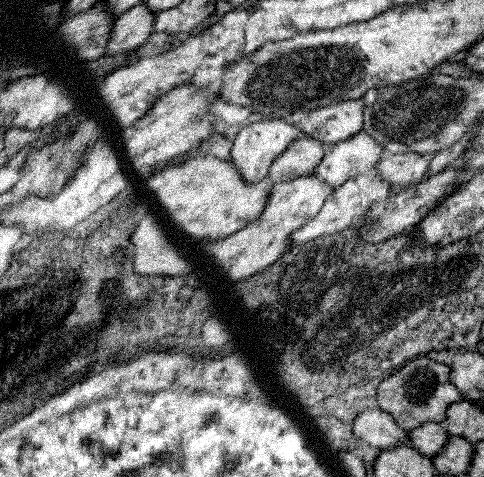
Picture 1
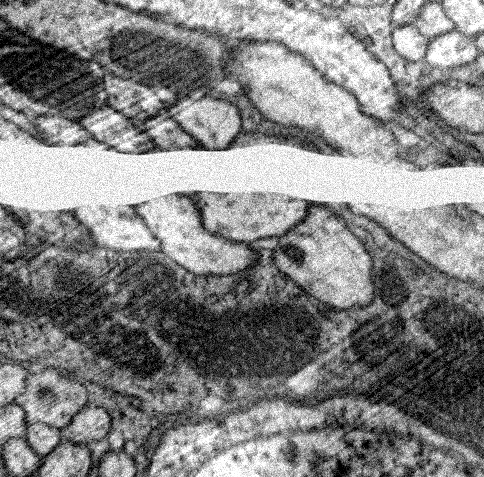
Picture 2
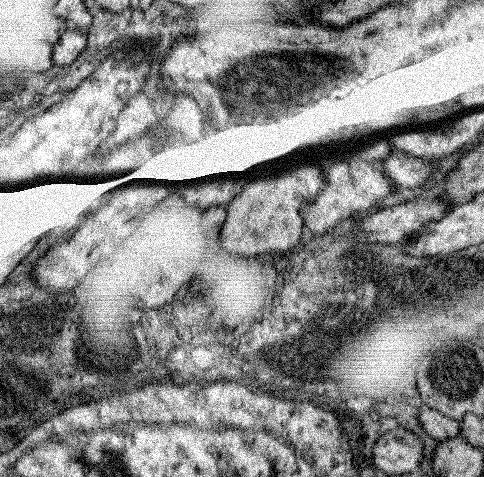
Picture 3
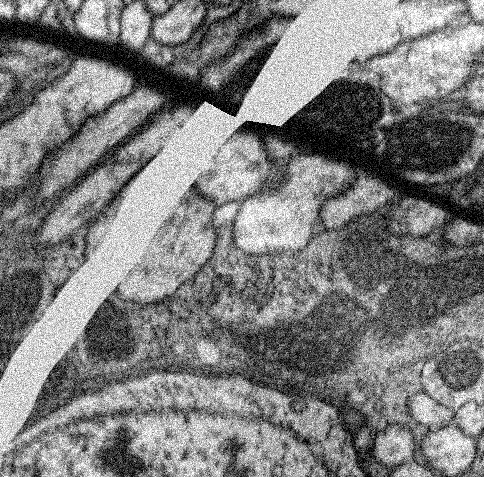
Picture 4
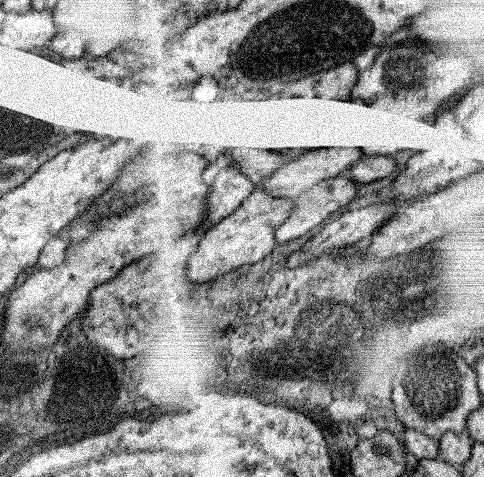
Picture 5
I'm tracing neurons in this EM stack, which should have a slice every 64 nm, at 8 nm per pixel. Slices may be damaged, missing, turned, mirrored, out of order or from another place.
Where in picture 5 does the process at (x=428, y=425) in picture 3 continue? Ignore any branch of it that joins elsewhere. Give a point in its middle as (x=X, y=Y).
(x=420, y=447)

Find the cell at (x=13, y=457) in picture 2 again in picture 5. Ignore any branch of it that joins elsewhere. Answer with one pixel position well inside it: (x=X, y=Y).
(x=480, y=469)

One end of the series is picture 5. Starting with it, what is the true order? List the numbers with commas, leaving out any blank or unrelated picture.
5, 3, 4, 1, 2

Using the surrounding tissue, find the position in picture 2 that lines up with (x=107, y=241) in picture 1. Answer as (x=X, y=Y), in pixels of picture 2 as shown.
(x=400, y=274)

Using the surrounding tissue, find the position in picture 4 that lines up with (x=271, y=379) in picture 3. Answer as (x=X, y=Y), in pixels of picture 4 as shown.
(x=278, y=371)

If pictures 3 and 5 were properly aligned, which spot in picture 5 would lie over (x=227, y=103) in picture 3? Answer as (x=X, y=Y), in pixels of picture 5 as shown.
(x=242, y=64)

